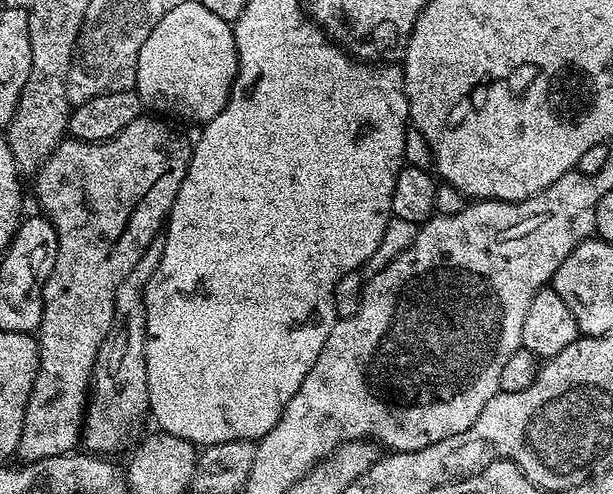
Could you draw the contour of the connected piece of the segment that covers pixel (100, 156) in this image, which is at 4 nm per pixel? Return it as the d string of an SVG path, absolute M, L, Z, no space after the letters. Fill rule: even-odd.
M140 117L136 121L132 121L120 133L116 133L116 137L112 137L103 143L85 143L73 137L63 138L62 142L58 144L58 148L42 162L42 166L38 168L36 178L33 180L33 182L35 181L34 191L38 194L38 203L42 206L40 208L41 214L49 219L50 224L56 229L58 248L56 249L56 265L44 285L42 320L36 332L38 340L38 372L36 373L36 381L32 385L32 393L28 397L28 405L24 413L24 429L20 433L20 441L16 452L17 458L22 458L22 461L26 463L35 463L41 459L56 457L57 455L68 455L77 448L74 447L77 443L79 446L82 439L82 421L86 417L86 404L90 398L90 381L94 377L96 353L100 353L100 345L108 337L110 326L114 320L116 289L120 289L120 285L126 280L128 273L132 273L136 261L140 261L140 257L144 257L148 245L152 245L152 241L159 238L166 220L170 217L170 210L176 201L176 193L180 193L180 185L188 173L192 150L191 144L189 142L186 144L168 124L161 123L158 120L161 118L146 118Z

